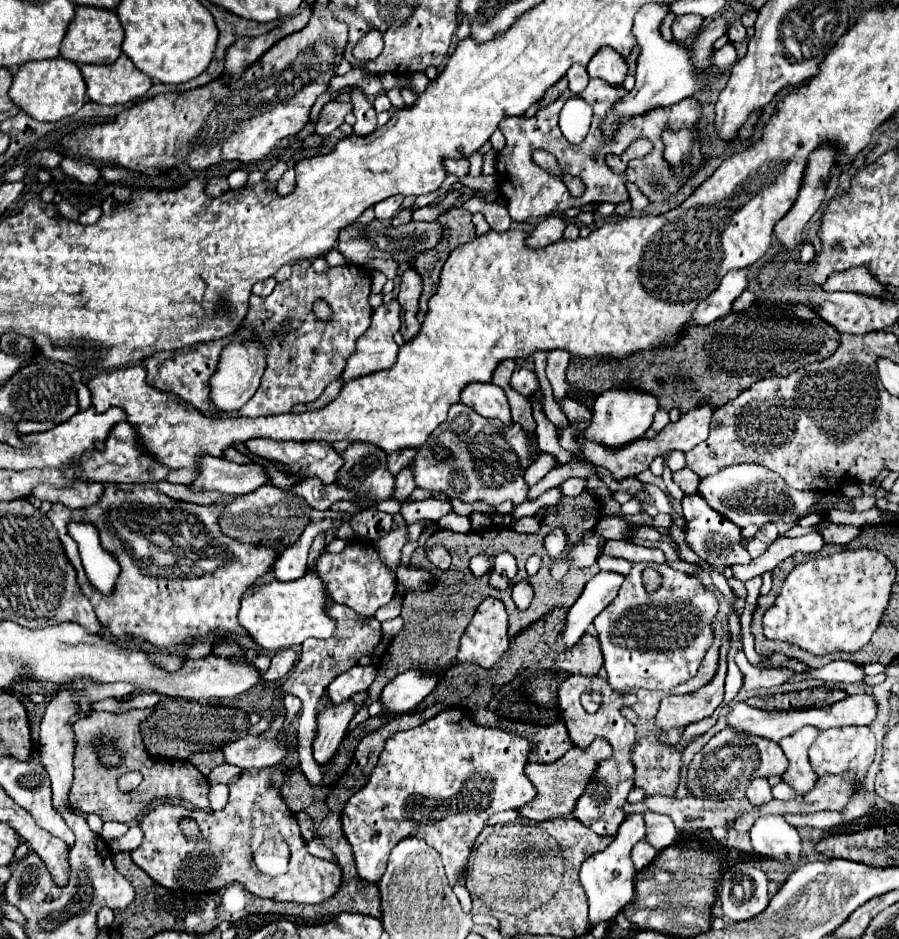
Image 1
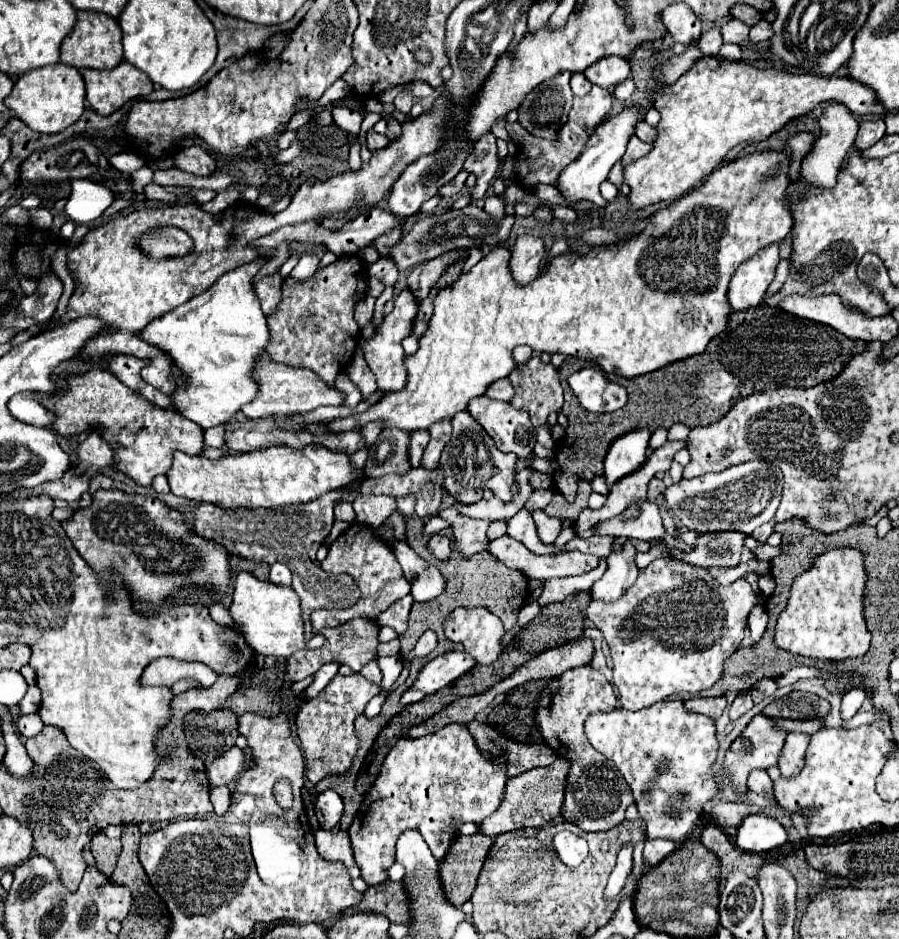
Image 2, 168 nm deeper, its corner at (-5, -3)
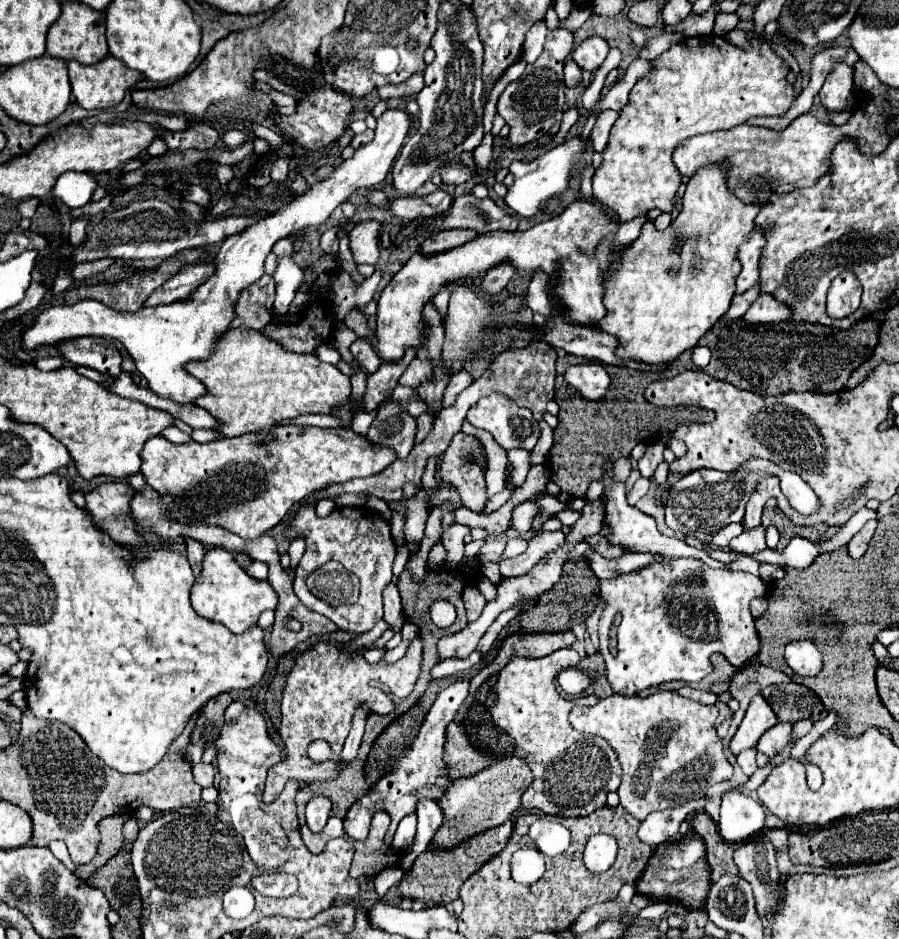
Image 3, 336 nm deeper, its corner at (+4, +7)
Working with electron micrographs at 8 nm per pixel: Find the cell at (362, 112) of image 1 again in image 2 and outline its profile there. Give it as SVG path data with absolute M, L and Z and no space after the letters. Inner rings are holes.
M369 131L367 133L367 145L369 145L369 149L375 153L377 149L383 149L383 147L387 147L391 141L385 137L385 135L377 135L375 131Z

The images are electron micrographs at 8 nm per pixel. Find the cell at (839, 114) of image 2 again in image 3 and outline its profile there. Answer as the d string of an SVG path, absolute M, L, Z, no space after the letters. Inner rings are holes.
M836 65L832 73L826 77L818 97L820 105L826 113L842 113L848 107L848 99L854 91L854 69L848 65Z

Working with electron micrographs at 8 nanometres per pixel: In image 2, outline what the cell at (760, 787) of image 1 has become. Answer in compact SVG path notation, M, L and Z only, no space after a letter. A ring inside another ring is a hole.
M753 769L751 775L749 775L749 779L747 779L747 785L755 793L773 795L773 781L769 779L767 771L763 771L763 769Z

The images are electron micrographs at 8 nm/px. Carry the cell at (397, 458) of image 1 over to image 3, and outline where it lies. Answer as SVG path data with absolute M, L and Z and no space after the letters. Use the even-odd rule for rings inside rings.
M422 413L418 419L418 431L416 431L416 443L420 443L426 435L428 435L428 431L432 429L432 423L434 423L434 415L430 415L430 413Z

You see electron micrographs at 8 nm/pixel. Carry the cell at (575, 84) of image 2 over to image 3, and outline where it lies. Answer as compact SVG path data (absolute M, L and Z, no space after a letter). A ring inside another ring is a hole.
M568 59L564 65L564 83L568 87L576 87L582 81L582 69L576 65L576 61Z

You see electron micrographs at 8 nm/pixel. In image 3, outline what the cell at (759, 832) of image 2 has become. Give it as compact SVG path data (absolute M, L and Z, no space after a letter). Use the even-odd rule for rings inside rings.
M732 791L722 795L720 807L720 835L726 843L742 843L764 829L764 807L746 793Z

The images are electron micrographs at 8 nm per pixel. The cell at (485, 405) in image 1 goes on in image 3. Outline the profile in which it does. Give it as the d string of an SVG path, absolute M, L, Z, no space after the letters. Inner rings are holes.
M492 393L488 397L482 397L474 407L470 407L466 421L470 421L474 427L478 429L486 429L488 433L492 433L492 437L504 447L504 449L512 449L512 447L520 447L526 451L532 451L540 429L538 429L538 421L534 421L532 413L524 407L518 407L510 397L504 397L502 393Z

